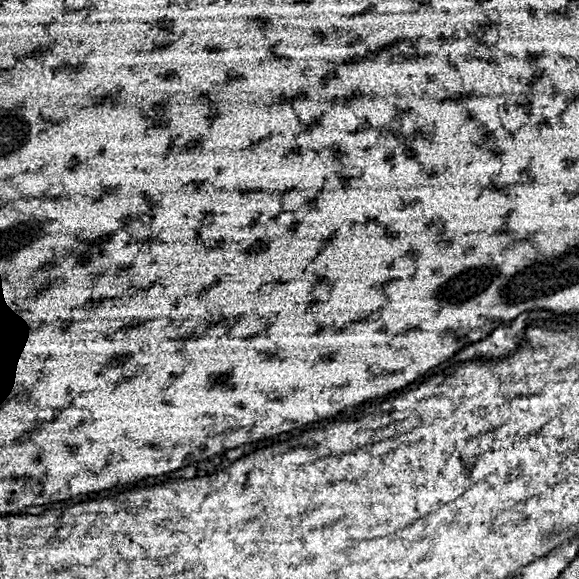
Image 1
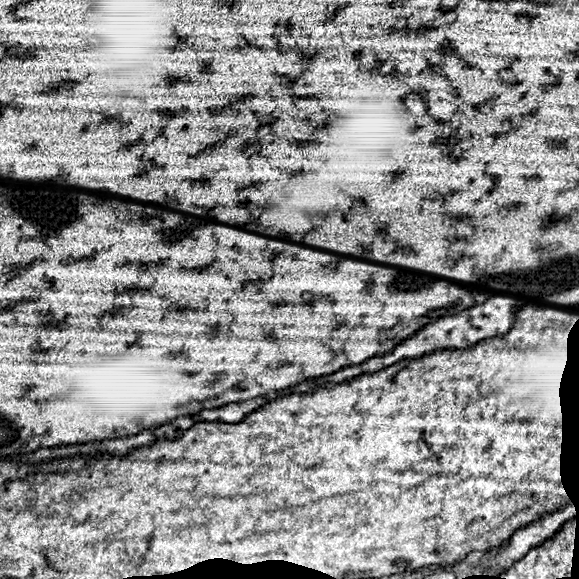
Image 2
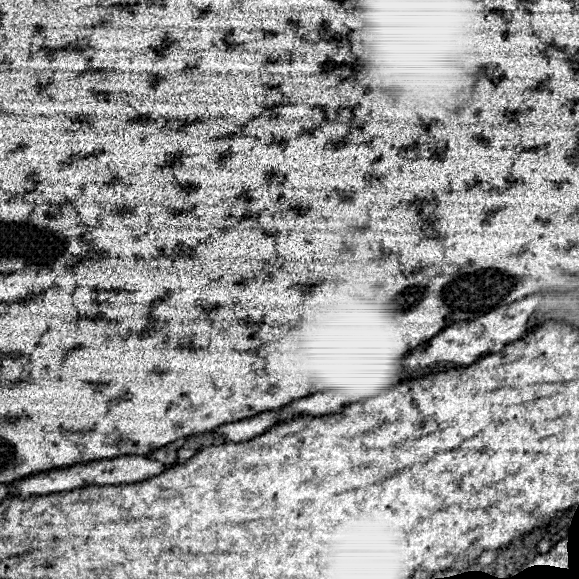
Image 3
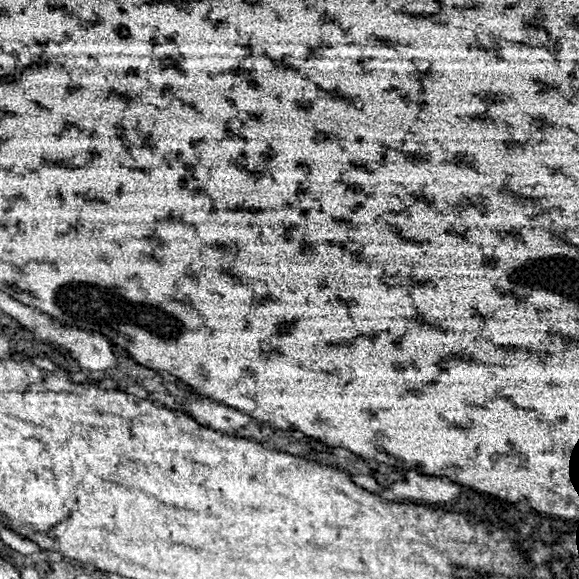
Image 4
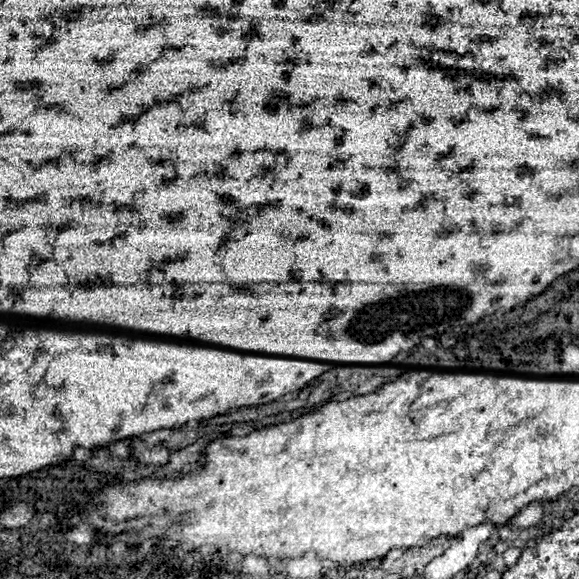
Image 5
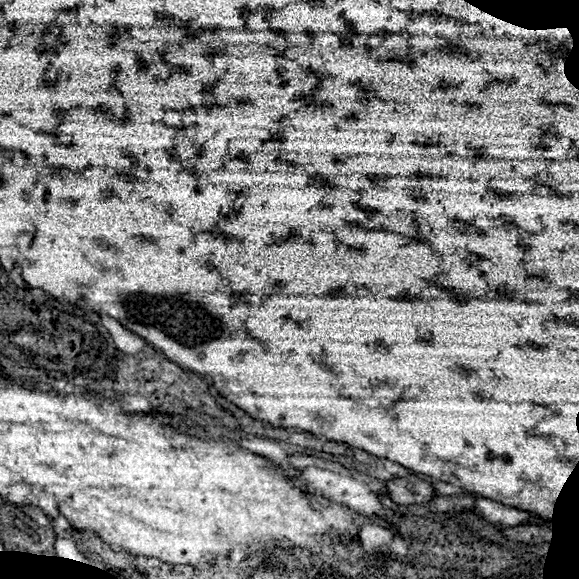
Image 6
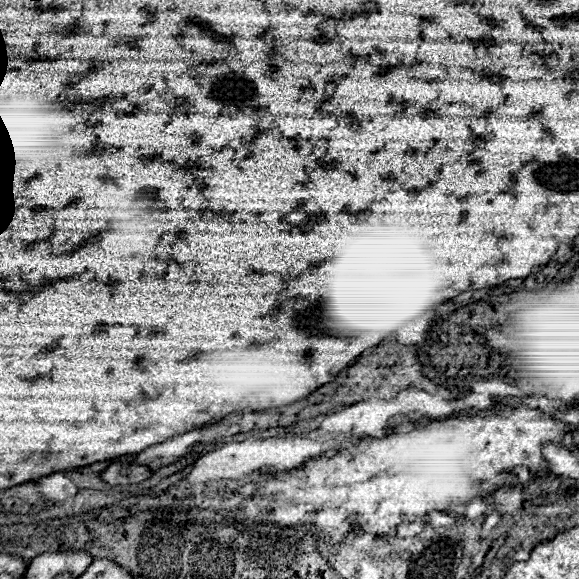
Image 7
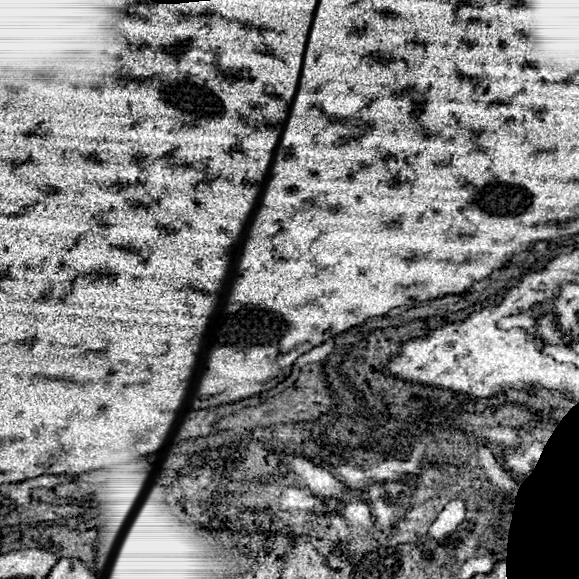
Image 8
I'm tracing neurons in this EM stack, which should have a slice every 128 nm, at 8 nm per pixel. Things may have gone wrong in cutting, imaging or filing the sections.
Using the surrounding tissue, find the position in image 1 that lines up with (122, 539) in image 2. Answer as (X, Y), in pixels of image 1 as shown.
(168, 573)

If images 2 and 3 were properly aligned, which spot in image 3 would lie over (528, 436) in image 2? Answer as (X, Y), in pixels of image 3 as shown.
(535, 449)

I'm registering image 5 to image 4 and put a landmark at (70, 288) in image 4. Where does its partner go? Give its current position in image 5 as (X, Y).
(479, 287)

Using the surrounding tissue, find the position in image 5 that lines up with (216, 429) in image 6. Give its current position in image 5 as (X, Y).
(331, 407)

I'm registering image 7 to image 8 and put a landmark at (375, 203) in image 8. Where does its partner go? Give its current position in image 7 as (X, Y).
(426, 185)

